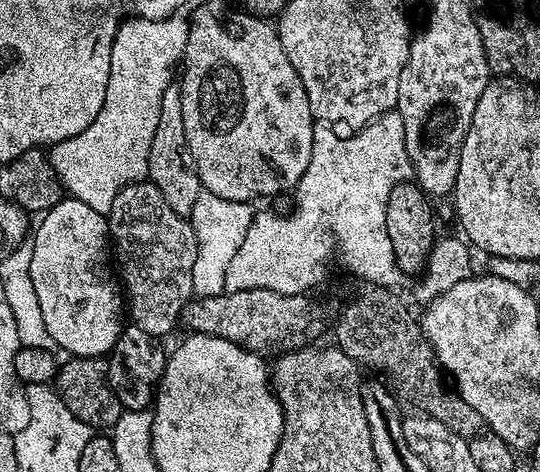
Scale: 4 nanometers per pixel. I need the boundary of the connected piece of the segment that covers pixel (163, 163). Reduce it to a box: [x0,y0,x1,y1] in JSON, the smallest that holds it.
[147,83,201,218]

